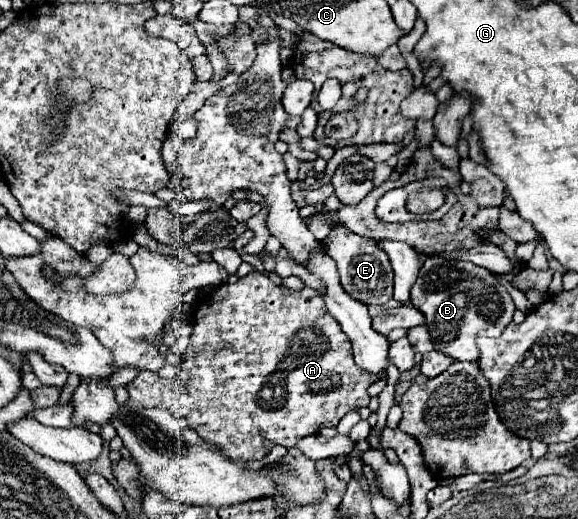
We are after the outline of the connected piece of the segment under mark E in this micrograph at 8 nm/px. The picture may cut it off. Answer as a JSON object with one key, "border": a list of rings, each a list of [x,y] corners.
{"border":[[[338,223],[338,227],[332,227],[328,237],[322,241],[322,249],[336,261],[340,283],[350,297],[366,305],[384,305],[392,297],[392,267],[386,253],[376,243],[352,233]]]}

